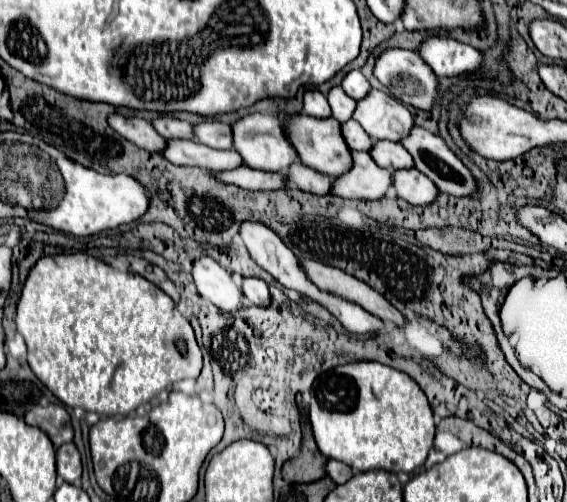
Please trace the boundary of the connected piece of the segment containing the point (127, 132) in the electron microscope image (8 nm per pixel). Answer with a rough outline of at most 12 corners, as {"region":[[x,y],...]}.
{"region":[[112,114],[110,126],[148,152],[164,152],[168,140],[144,118]]}

